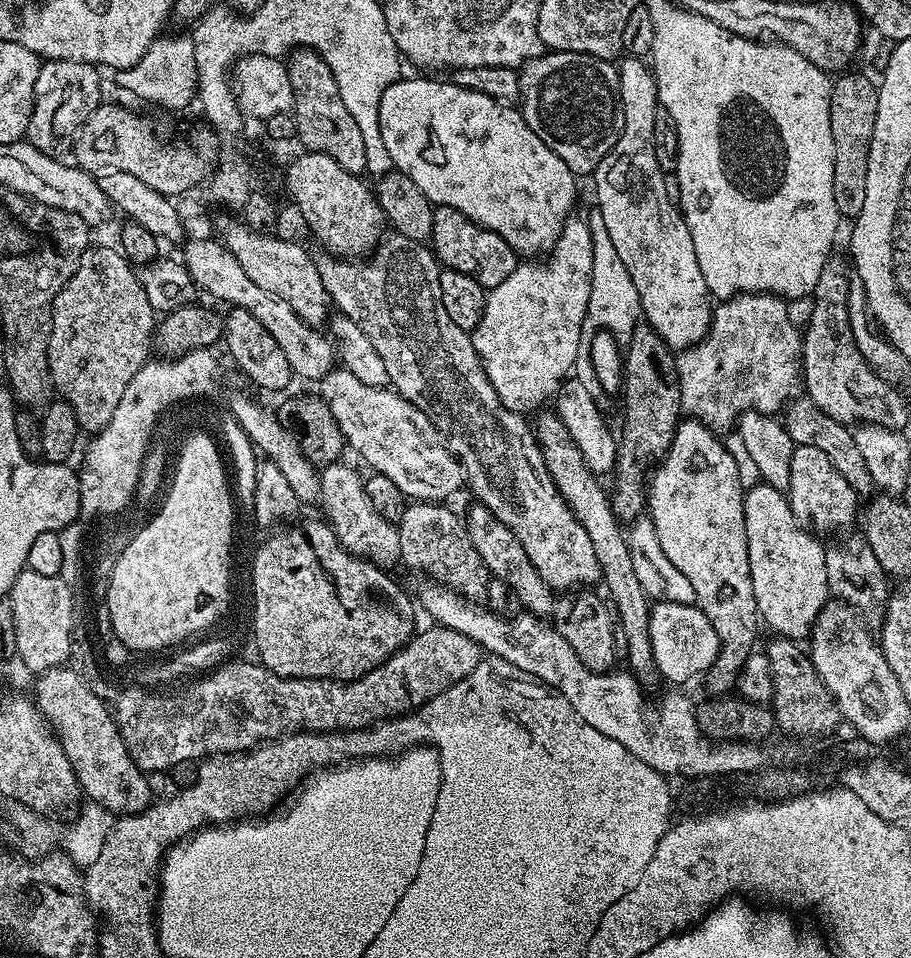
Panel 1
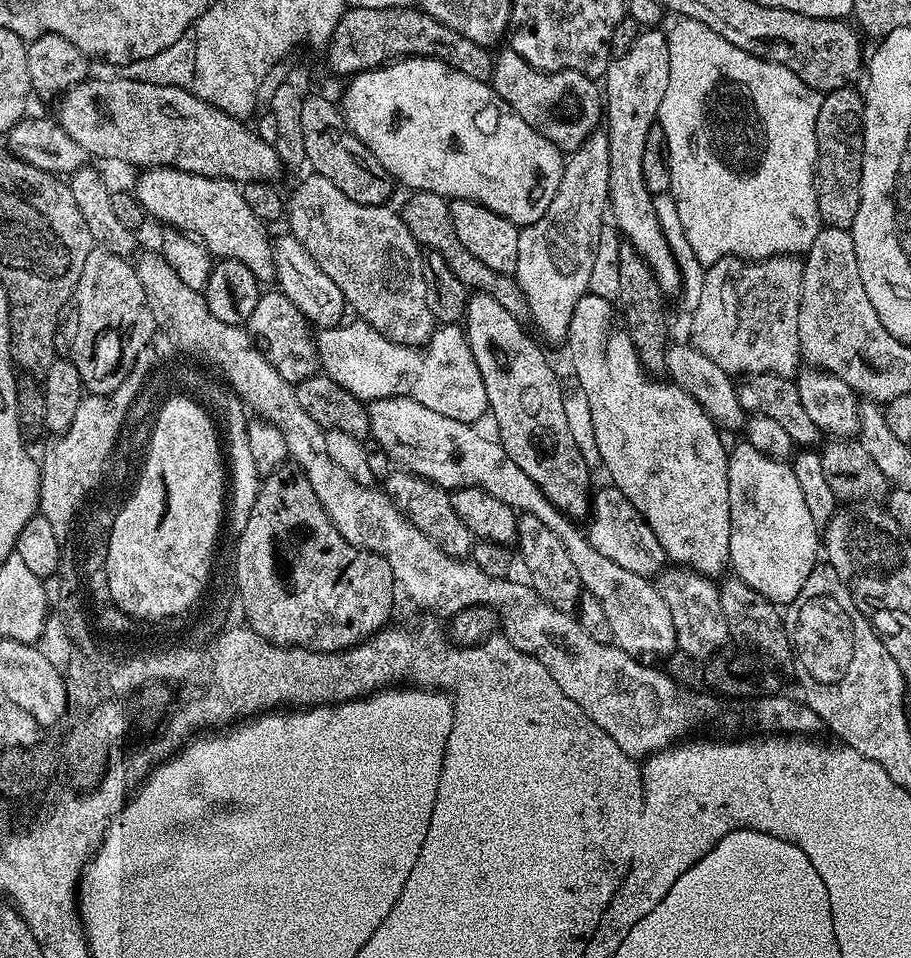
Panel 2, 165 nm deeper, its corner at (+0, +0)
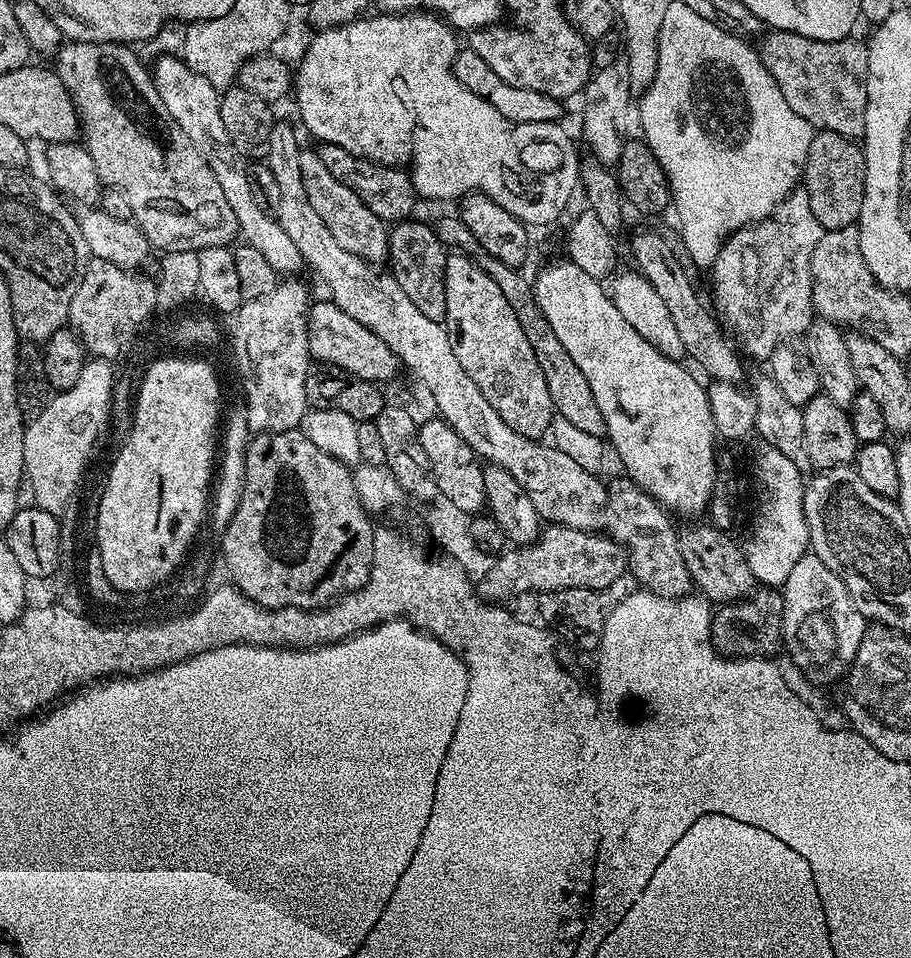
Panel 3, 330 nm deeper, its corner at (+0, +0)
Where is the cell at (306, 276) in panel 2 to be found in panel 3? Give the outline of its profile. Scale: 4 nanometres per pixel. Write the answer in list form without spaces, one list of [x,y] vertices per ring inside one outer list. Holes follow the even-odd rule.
[[[179,55],[156,58],[150,71],[154,86],[158,90],[158,98],[162,98],[166,110],[170,110],[170,118],[174,118],[178,126],[182,126],[186,138],[194,142],[194,150],[198,150],[198,154],[206,158],[206,166],[214,170],[214,179],[218,181],[222,194],[226,194],[226,202],[230,210],[234,210],[239,235],[244,236],[243,239],[251,248],[264,255],[266,262],[274,266],[277,274],[299,273],[296,271],[299,268],[303,269],[305,262],[302,254],[298,254],[298,246],[294,246],[294,241],[286,235],[286,230],[282,230],[280,221],[275,215],[258,206],[258,201],[254,198],[254,190],[250,190],[249,161],[238,150],[238,146],[230,142],[226,122],[222,122],[221,89],[206,82],[202,74],[194,74],[194,70],[190,70],[190,66],[186,66],[186,62]]]

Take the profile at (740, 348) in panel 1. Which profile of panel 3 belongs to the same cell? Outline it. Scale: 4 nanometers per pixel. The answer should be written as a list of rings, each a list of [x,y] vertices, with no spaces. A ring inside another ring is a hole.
[[[798,186],[779,204],[771,216],[740,228],[725,240],[718,258],[712,263],[712,292],[716,295],[714,308],[722,317],[723,323],[732,327],[731,335],[740,339],[740,344],[760,362],[767,361],[774,346],[789,338],[799,337],[807,332],[814,319],[812,306],[812,255],[814,246],[826,229],[814,218],[810,210],[810,198],[802,186]]]

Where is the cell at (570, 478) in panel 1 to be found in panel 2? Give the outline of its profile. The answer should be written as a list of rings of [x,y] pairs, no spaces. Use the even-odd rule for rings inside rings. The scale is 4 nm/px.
[[[484,292],[469,295],[462,327],[468,337],[470,354],[474,354],[474,362],[478,362],[478,374],[482,374],[482,382],[486,386],[488,412],[496,419],[495,435],[500,445],[506,450],[506,454],[510,454],[510,458],[514,458],[514,463],[525,472],[526,478],[534,478],[542,494],[550,498],[556,509],[576,522],[583,521],[589,515],[594,495],[592,476],[588,473],[591,472],[590,465],[586,458],[582,458],[578,442],[574,442],[574,434],[570,434],[566,409],[562,406],[562,380],[556,377],[547,354],[524,333],[525,325],[516,320],[510,310],[494,302],[494,298]]]

